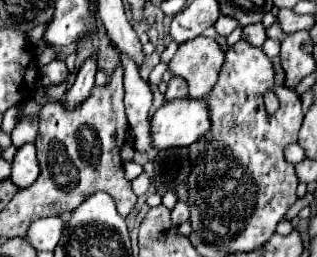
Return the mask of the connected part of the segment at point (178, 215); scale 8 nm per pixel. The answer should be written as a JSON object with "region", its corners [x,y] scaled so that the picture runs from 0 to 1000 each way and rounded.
{"region":[[[565,782],[565,790],[546,805],[546,821],[539,821],[539,860],[546,860],[552,875],[565,875],[565,868],[577,868],[577,860],[596,860],[596,798],[590,798],[584,782]]]}

